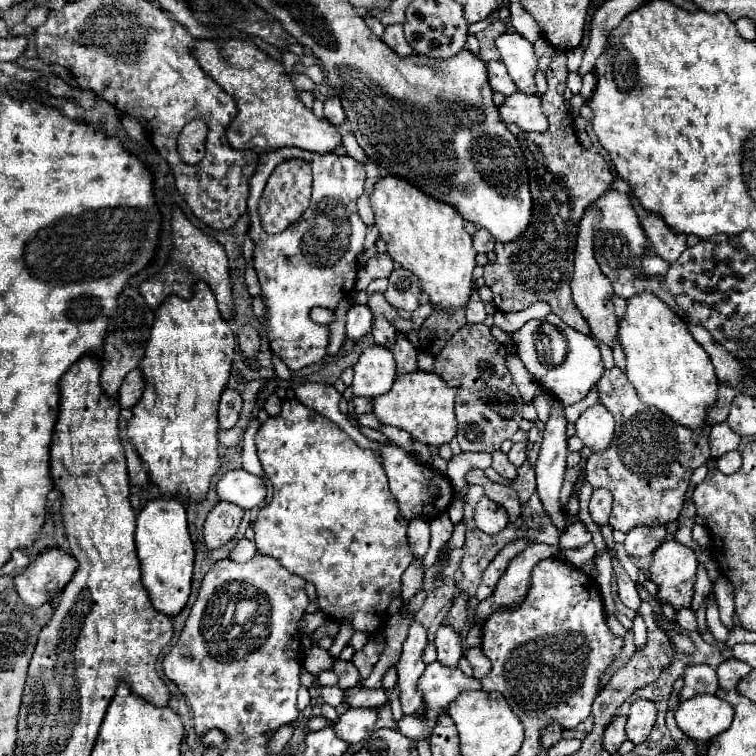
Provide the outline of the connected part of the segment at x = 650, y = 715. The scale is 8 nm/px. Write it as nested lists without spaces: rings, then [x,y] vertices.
[[[637,699],[631,705],[631,711],[629,711],[629,719],[627,719],[627,739],[633,741],[635,745],[637,743],[643,743],[649,737],[651,729],[653,729],[655,715],[657,715],[657,709],[655,709],[653,701]]]

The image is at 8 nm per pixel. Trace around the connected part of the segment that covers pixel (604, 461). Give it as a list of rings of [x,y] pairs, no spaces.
[[[619,367],[605,371],[597,389],[599,403],[615,417],[615,435],[607,451],[591,453],[587,459],[587,481],[593,487],[605,487],[611,491],[611,527],[629,533],[635,527],[673,523],[685,503],[691,473],[711,457],[707,443],[709,431],[683,429],[656,407],[641,403],[633,385],[625,377],[625,371]]]

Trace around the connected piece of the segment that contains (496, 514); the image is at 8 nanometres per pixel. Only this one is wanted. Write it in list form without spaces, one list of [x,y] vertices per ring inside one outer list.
[[[487,497],[479,501],[477,511],[475,511],[475,523],[481,531],[485,533],[497,533],[501,529],[507,527],[509,517],[505,513],[505,509],[493,501],[489,501]]]

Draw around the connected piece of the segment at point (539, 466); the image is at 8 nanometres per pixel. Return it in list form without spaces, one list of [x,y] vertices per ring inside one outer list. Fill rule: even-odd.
[[[553,399],[551,417],[545,423],[541,451],[539,451],[539,457],[537,457],[537,463],[535,463],[535,475],[537,475],[539,497],[545,505],[545,511],[553,519],[553,523],[559,527],[559,531],[563,531],[567,527],[567,519],[565,519],[565,515],[561,513],[561,507],[559,507],[559,489],[563,485],[563,475],[565,475],[565,457],[567,457],[567,419],[565,419],[565,413],[563,413],[563,405],[557,399]]]

